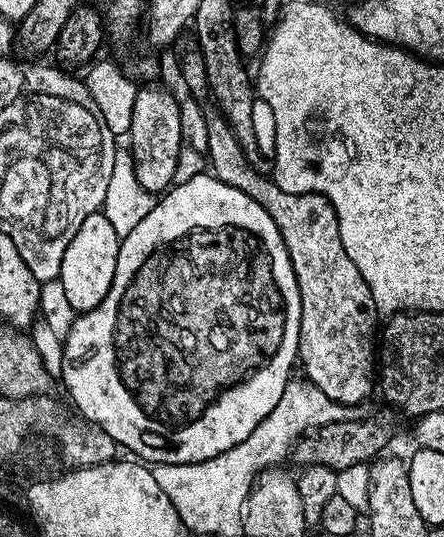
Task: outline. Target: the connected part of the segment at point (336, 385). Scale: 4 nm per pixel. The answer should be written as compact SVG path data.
M215 106L203 108L204 119L206 119L206 127L208 128L208 145L207 145L207 160L212 175L222 183L228 184L230 187L236 188L238 191L244 192L244 195L248 195L250 199L254 199L256 203L264 207L268 215L272 216L272 221L276 223L277 229L280 231L281 238L284 239L285 249L288 251L289 261L292 263L293 273L296 275L297 287L300 291L301 297L301 327L300 335L298 336L298 355L300 365L303 365L305 373L303 373L307 380L313 382L313 384L323 391L324 395L327 395L333 402L338 405L353 405L359 406L372 391L372 387L376 385L376 334L378 331L378 322L380 314L375 307L375 299L372 297L372 293L368 288L368 283L364 282L364 277L360 273L360 269L356 267L356 263L353 263L349 258L348 253L344 251L344 245L340 240L339 235L339 220L336 219L335 209L332 207L330 200L327 197L319 195L319 193L292 193L286 192L278 185L275 185L273 180L266 176L261 170L254 168L254 165L247 159L246 153L239 145L239 141L236 139L230 125L227 123L226 118L222 116L221 110Z

